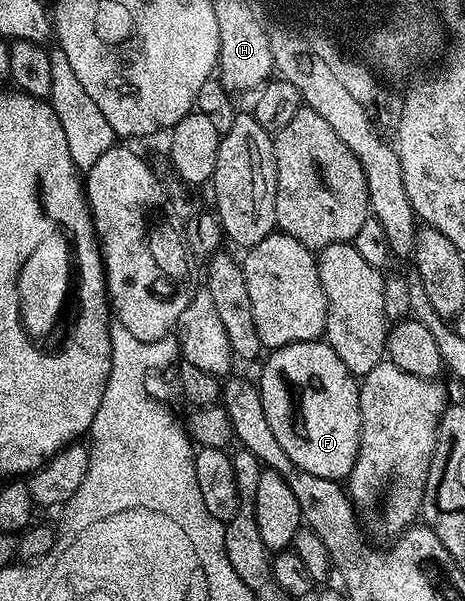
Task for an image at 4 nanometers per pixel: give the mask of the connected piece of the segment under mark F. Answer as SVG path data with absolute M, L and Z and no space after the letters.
M326 341L311 343L291 343L275 348L268 360L265 358L264 372L258 378L262 409L270 430L278 437L278 445L294 461L298 469L314 477L326 477L337 481L347 480L354 469L356 454L360 452L360 388L357 376L342 365L338 353Z

